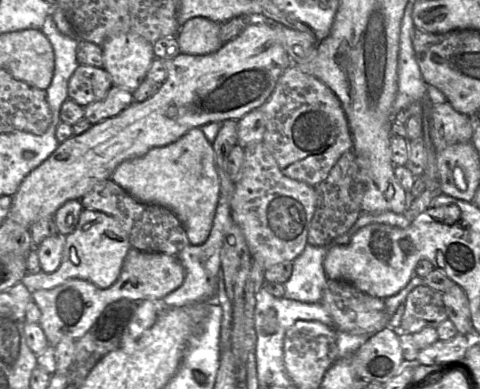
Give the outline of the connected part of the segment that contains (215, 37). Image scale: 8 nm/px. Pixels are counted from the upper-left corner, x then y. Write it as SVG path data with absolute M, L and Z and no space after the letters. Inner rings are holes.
M206 17L189 19L176 35L181 53L206 55L216 52L224 44L219 36L220 28L220 23Z

